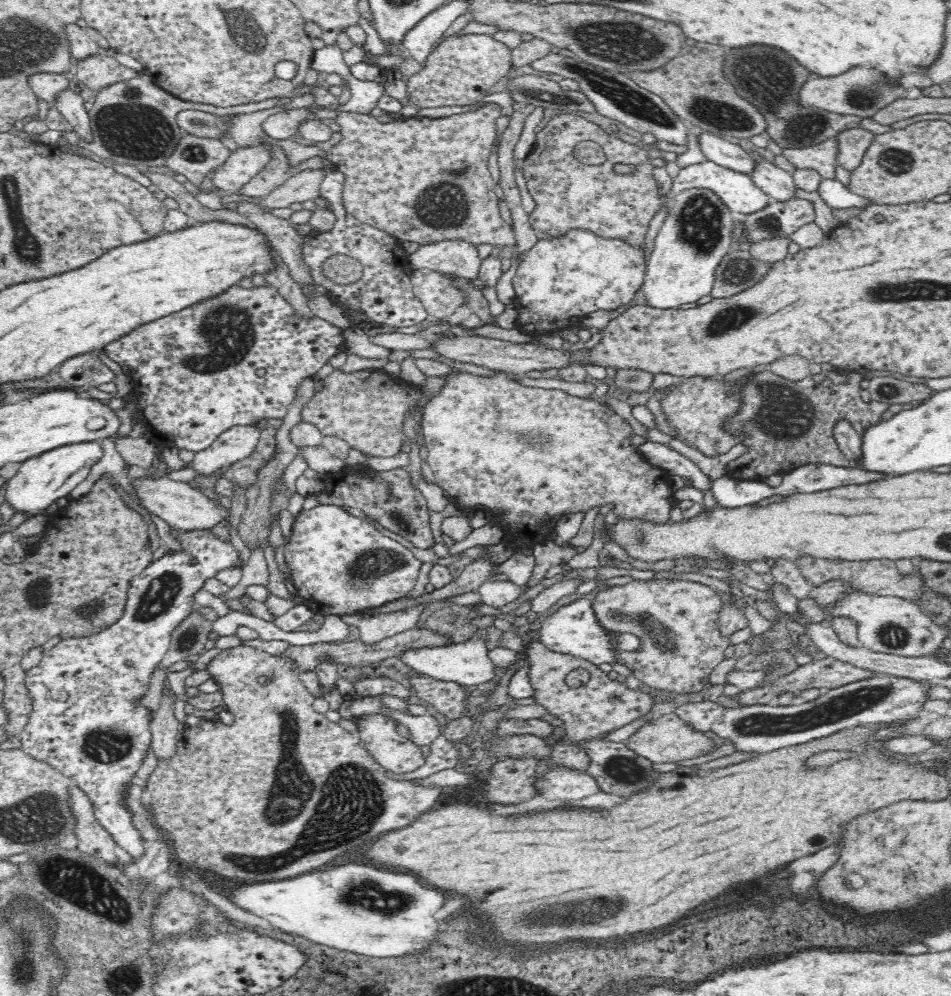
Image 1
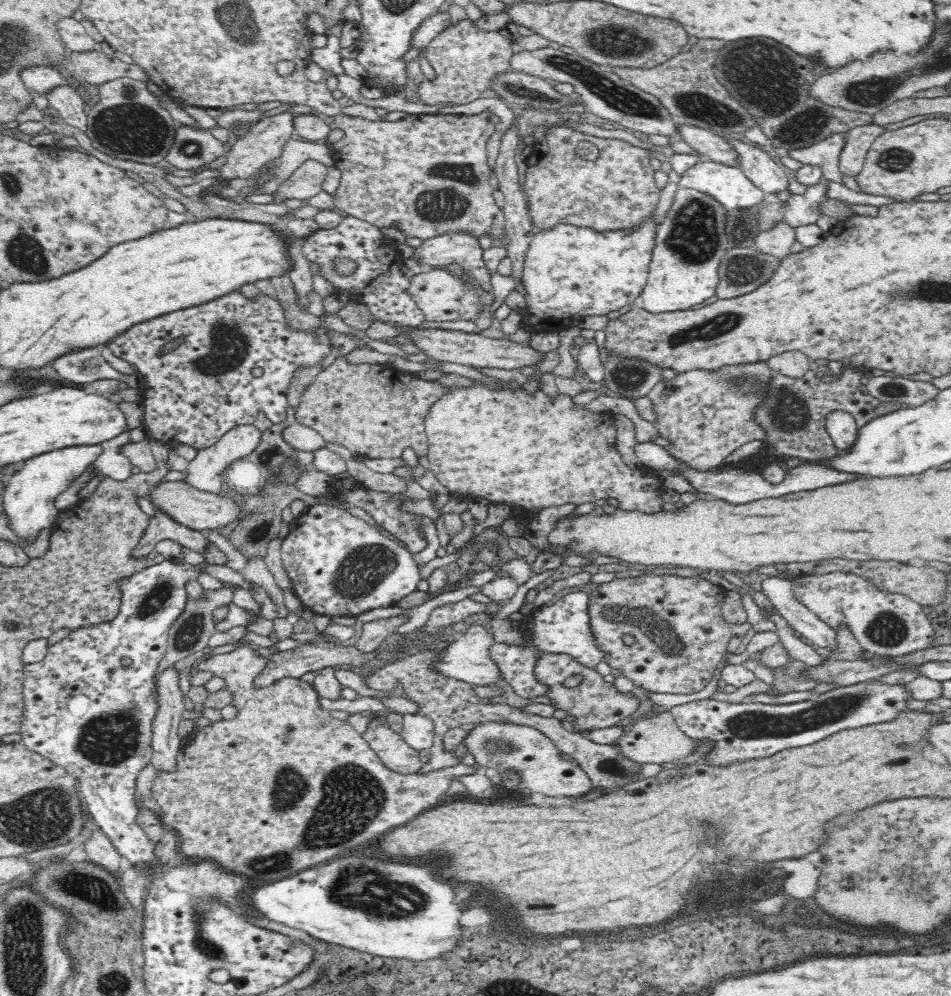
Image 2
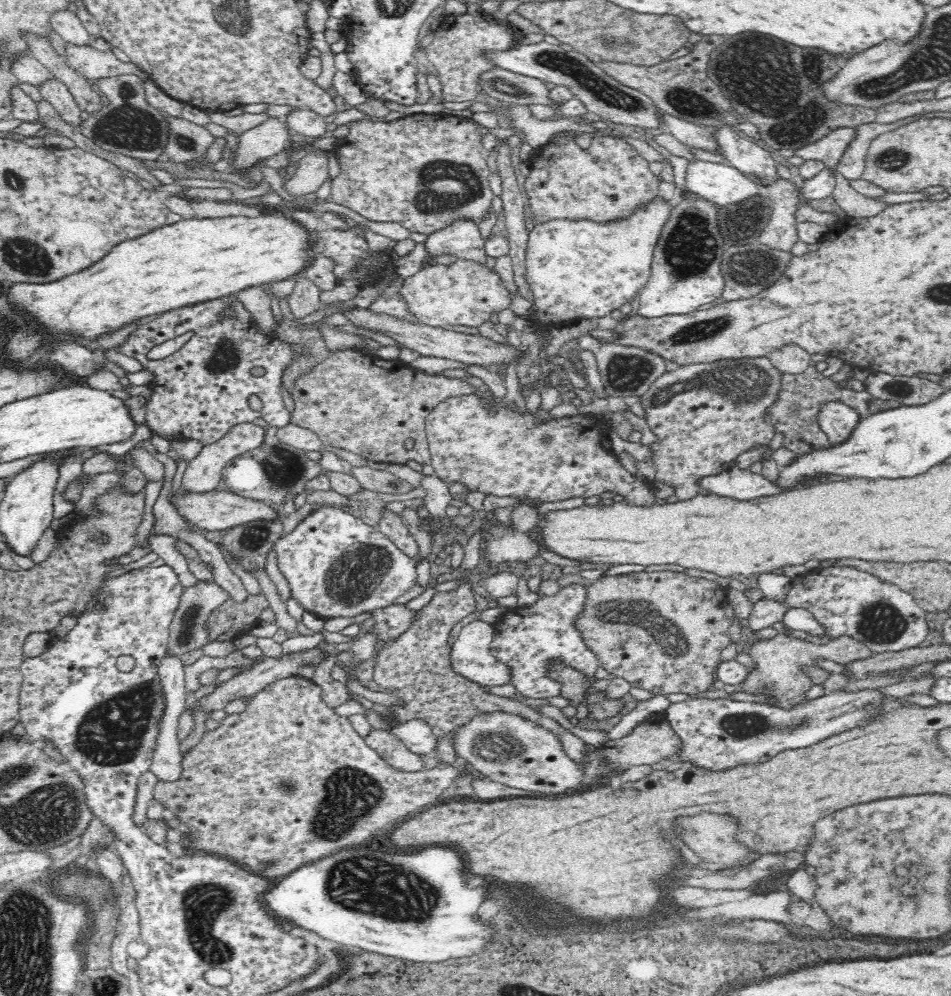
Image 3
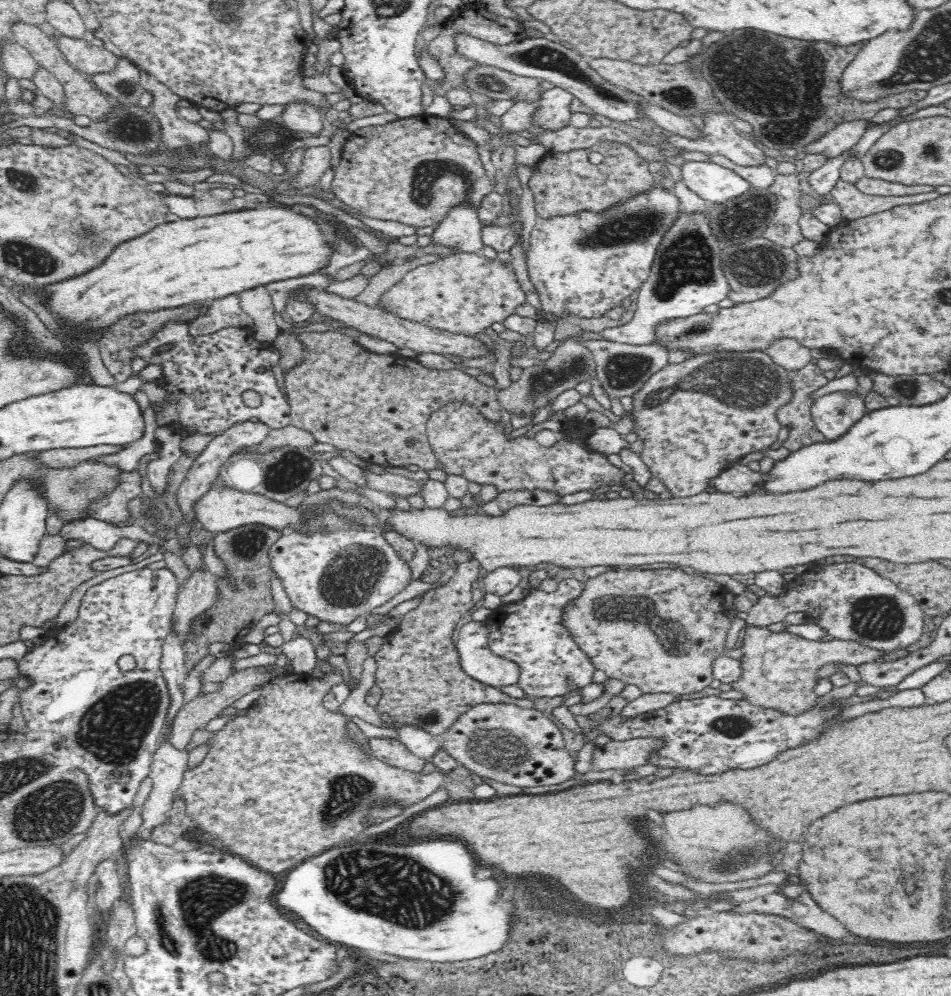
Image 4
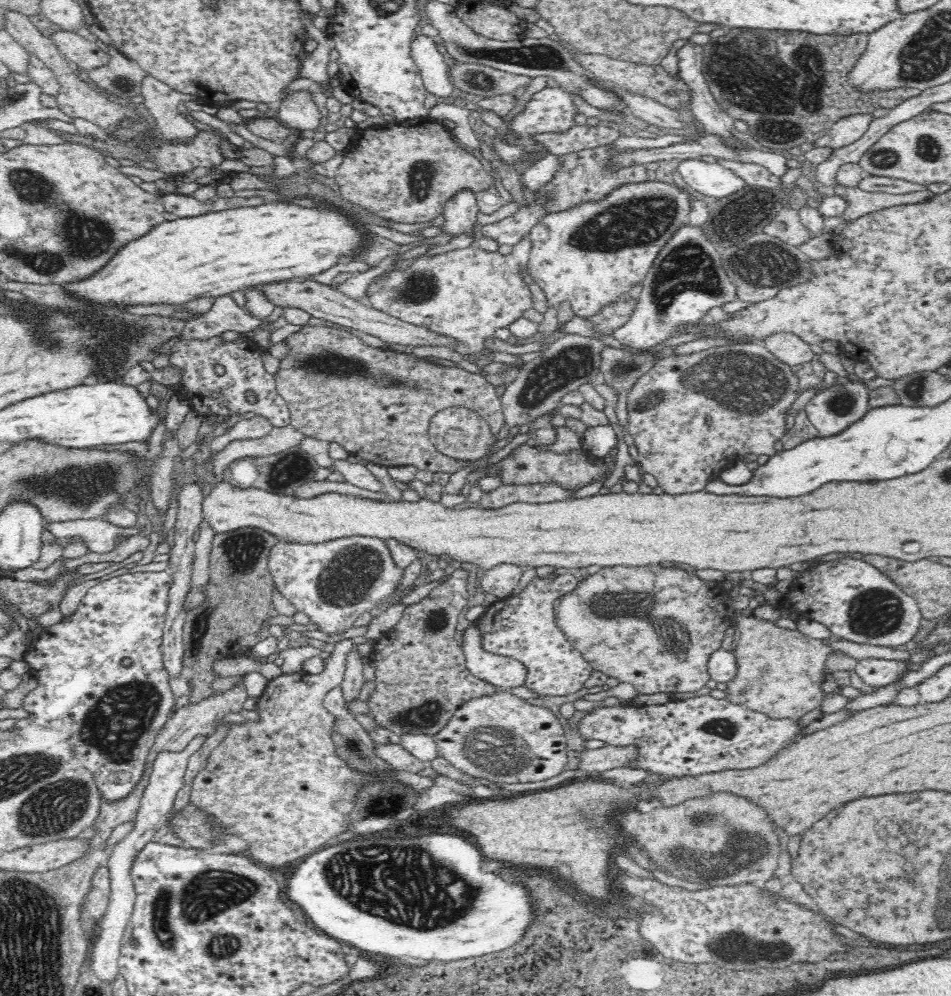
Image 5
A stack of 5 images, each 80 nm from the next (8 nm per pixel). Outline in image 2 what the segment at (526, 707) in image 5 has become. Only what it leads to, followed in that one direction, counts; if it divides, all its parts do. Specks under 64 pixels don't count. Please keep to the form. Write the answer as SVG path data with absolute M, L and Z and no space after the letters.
M490 720L475 723L472 729L466 729L462 743L468 754L472 754L478 770L491 767L502 776L506 771L518 773L520 790L540 792L546 796L583 796L593 787L588 775L574 761L562 755L561 750L540 730L525 724Z

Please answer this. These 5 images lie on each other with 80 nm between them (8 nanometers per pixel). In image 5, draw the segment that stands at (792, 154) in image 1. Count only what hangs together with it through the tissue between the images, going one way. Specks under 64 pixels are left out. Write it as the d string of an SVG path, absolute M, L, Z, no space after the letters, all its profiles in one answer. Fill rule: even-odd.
M870 112L844 116L838 122L834 122L824 136L817 138L815 145L816 147L828 147L834 150L853 144L856 140L862 138L872 120L873 115ZM836 185L835 194L847 200L848 208L841 215L847 222L865 216L867 213L899 206L900 204L917 204L932 199L935 195L928 190L910 192L910 194L888 194L885 192L867 192L859 187L842 187Z

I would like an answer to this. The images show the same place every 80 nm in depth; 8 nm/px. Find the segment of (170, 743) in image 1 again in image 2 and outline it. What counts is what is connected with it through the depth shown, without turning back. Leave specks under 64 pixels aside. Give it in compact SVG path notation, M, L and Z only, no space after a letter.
M174 665L166 666L162 672L157 672L156 683L158 686L158 710L152 721L152 748L153 755L151 765L162 773L171 773L176 770L178 755L182 747L180 746L181 736L179 726L183 719L182 713L185 711L184 694L179 684L179 671Z

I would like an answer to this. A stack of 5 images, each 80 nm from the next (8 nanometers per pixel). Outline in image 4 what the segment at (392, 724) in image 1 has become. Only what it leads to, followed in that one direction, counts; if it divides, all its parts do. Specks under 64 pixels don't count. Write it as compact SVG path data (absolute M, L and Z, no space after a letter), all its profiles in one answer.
M371 738L369 748L370 754L374 755L377 760L402 770L420 773L424 765L428 763L412 754L399 739Z

